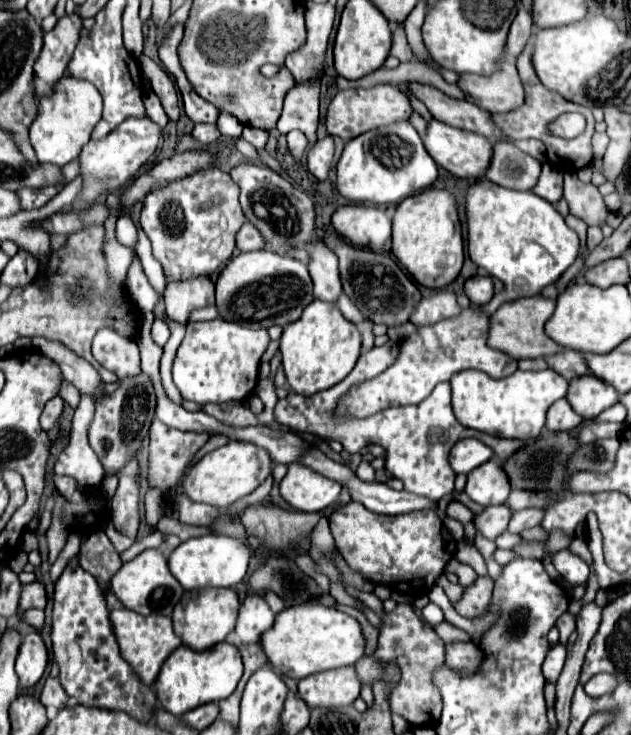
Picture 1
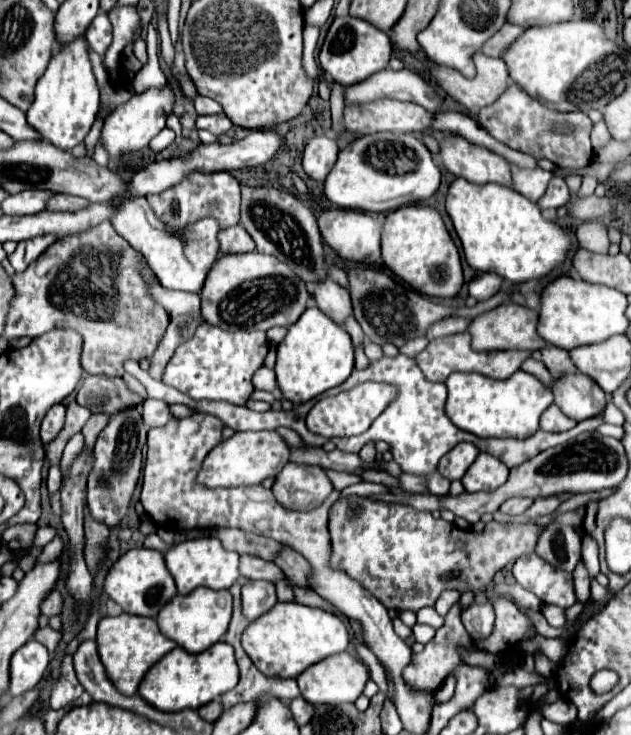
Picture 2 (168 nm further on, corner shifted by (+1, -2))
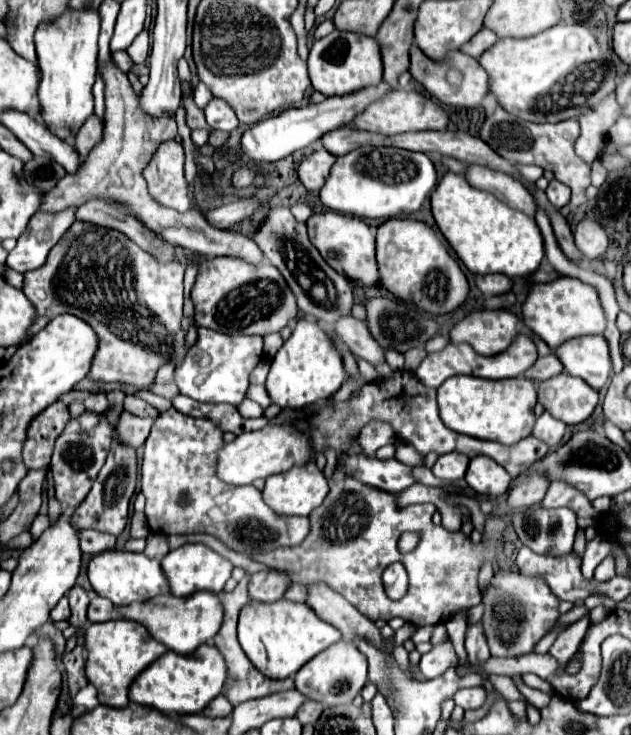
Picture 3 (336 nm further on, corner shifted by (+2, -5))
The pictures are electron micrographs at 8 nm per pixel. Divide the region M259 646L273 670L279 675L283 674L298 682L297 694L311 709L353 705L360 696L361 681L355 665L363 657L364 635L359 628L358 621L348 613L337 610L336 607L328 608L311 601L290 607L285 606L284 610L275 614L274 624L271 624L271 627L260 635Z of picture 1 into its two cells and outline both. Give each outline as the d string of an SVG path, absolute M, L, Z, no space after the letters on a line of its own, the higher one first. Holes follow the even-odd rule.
M307 601L285 606L275 614L274 624L260 635L259 646L273 670L297 681L317 672L356 665L363 657L365 639L358 621L348 613Z
M355 665L317 672L297 682L299 698L311 709L353 705L361 691Z

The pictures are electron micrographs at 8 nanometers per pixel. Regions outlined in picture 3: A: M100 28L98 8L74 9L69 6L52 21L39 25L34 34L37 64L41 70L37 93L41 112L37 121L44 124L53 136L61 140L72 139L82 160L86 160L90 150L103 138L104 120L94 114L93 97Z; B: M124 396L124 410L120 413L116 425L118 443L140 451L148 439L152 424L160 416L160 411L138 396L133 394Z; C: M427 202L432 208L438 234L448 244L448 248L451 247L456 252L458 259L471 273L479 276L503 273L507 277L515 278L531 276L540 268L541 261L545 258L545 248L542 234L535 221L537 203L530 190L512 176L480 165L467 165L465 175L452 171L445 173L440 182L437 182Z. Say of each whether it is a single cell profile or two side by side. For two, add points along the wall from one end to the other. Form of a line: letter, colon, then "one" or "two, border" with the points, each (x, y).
A: two, border (93, 113), (79, 127), (72, 139)
B: two, border (124, 410), (128, 410), (137, 416), (150, 417), (154, 420)
C: two, border (465, 175), (465, 179), (476, 188), (491, 192), (505, 204), (521, 210), (534, 218)

